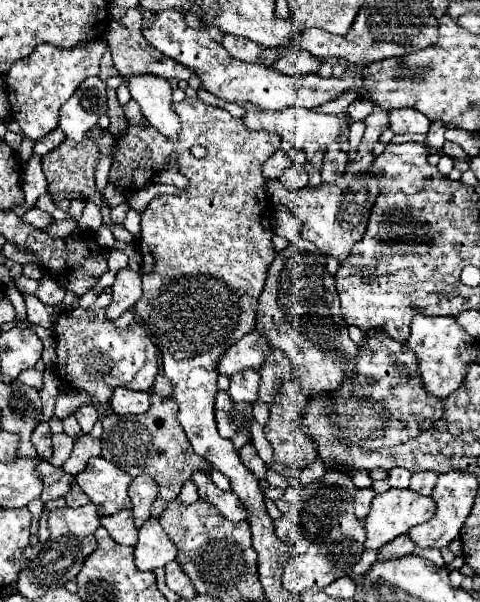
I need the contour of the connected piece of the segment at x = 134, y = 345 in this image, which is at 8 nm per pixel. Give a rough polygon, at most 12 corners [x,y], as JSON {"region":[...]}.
{"region":[[111,288],[53,326],[55,376],[109,402],[147,392],[157,346],[107,316]]}

